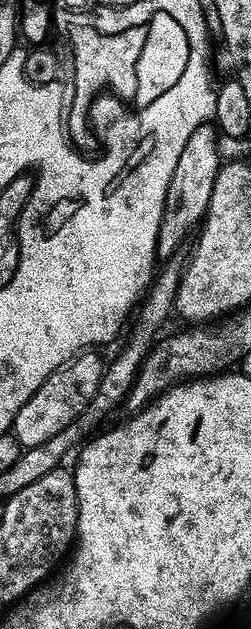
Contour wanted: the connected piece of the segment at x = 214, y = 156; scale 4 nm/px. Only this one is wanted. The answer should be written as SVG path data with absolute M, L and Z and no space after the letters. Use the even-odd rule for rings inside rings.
M207 123L196 127L192 135L188 135L188 143L184 143L184 151L180 151L180 159L172 171L172 179L168 182L168 191L164 194L164 215L160 219L160 231L156 235L156 254L159 258L169 259L179 252L178 248L186 241L186 236L193 234L202 218L208 211L208 203L212 199L212 187L216 183L216 175L220 168L218 161L218 141L220 134L213 124Z

